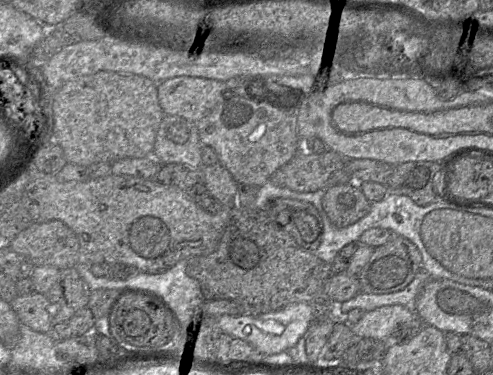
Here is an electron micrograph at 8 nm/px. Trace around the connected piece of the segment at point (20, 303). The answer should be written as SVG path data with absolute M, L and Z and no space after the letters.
M36 293L18 295L10 302L21 324L39 333L50 333L52 315L46 295Z

